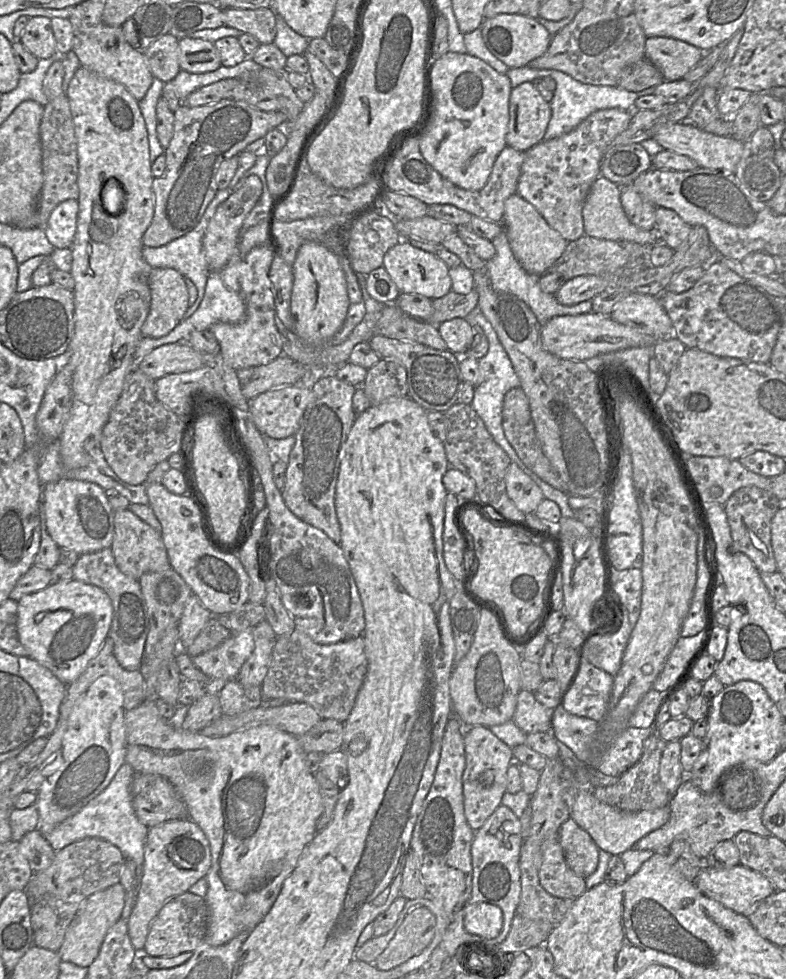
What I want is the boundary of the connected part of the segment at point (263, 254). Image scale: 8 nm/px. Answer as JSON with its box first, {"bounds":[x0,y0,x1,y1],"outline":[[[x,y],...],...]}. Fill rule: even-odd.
{"bounds":[209,235,283,370],"outline":[[[267,235],[265,245],[254,247],[240,259],[239,282],[246,306],[245,321],[237,324],[216,323],[209,328],[220,345],[222,357],[235,370],[267,365],[283,353],[282,338],[275,325],[273,285],[269,279],[269,270],[278,250],[278,242]]]}

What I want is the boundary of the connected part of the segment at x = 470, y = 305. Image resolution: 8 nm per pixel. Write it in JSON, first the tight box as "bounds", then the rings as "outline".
{"bounds":[428,289,479,325],"outline":[[[475,289],[468,294],[450,291],[441,298],[432,299],[433,313],[428,322],[439,325],[454,318],[467,318],[478,309],[479,295]]]}

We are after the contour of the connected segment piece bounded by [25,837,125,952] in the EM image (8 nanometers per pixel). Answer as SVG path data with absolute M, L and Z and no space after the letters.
M96 837L84 838L56 851L52 864L47 869L34 872L25 889L30 906L34 945L57 952L81 904L90 895L120 883L124 861L124 856L115 845Z

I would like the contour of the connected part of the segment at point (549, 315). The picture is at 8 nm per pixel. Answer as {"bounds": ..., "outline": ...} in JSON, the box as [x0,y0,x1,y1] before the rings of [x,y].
{"bounds":[485,230,592,326],"outline":[[[502,230],[491,242],[496,253],[493,258],[486,261],[485,268],[493,289],[513,294],[525,302],[541,326],[556,316],[581,315],[592,311],[592,300],[567,306],[559,303],[555,295],[543,292],[540,287],[540,276],[526,272],[514,257],[505,230]]]}

